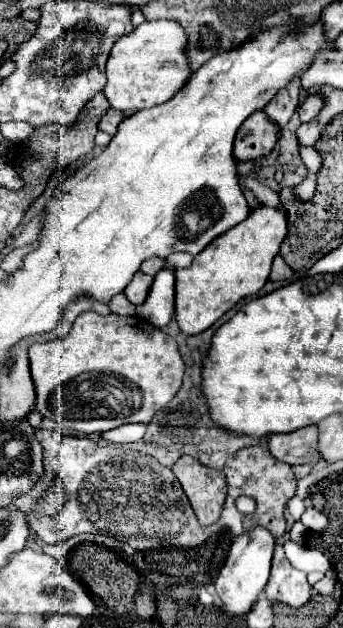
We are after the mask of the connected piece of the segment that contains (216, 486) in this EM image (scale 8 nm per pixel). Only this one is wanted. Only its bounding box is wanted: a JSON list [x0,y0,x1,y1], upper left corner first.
[173,455,227,525]

